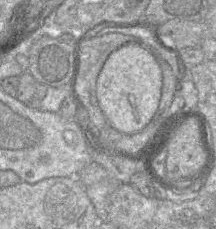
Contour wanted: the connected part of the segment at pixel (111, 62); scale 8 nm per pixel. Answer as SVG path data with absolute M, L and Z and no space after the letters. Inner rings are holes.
M138 42L114 50L96 80L96 98L110 127L125 134L140 132L156 112L161 95L162 72L155 56Z

